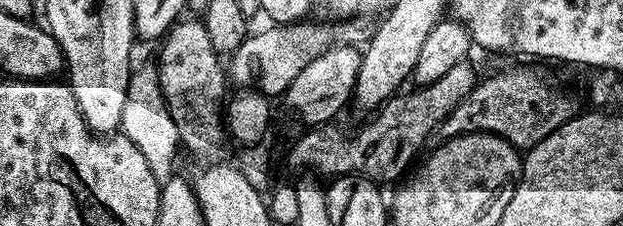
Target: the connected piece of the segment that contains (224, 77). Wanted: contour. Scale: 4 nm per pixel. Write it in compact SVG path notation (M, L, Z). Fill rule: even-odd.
M183 19L167 30L159 47L159 65L157 64L159 86L163 92L163 102L167 104L169 115L177 127L180 146L184 150L188 149L197 160L203 161L199 163L222 162L223 152L227 149L227 137L229 141L229 129L225 124L225 101L223 105L223 96L227 93L229 77L219 53L213 51L213 43L209 43L209 31L203 25L202 20L186 21Z

